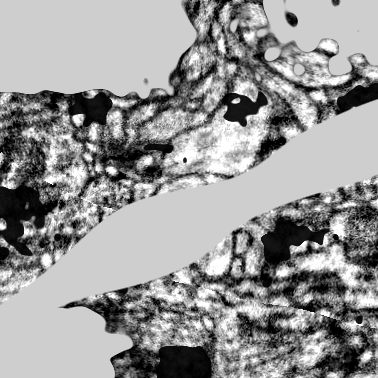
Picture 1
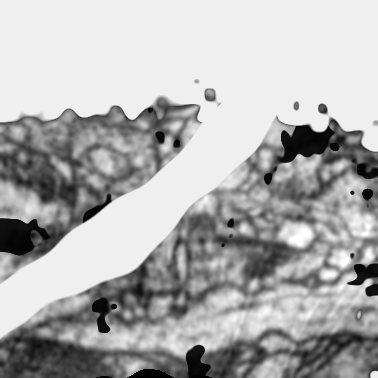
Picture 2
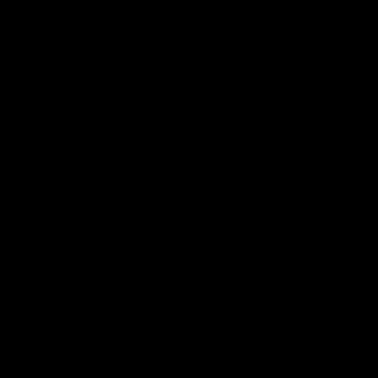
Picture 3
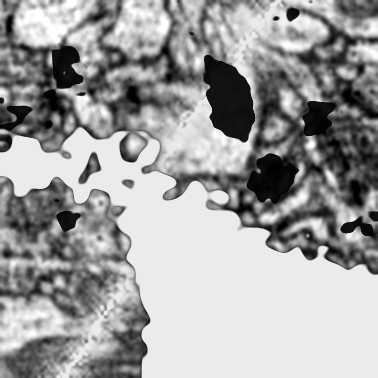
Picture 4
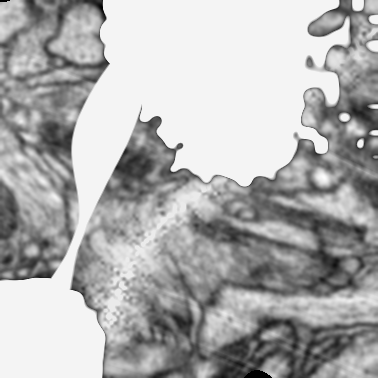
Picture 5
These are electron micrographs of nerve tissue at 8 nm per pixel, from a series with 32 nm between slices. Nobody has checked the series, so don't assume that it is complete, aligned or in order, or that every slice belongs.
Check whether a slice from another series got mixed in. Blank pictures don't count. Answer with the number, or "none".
none

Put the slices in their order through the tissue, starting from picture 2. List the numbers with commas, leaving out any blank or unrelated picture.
2, 5, 1, 4

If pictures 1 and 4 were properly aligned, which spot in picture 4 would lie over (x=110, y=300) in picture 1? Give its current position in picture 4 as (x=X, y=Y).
(x=96, y=277)

